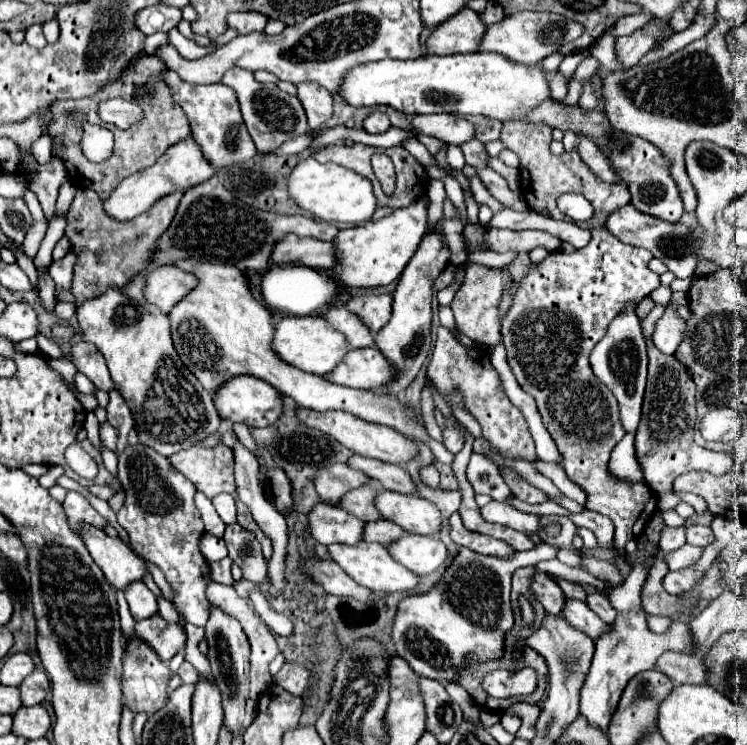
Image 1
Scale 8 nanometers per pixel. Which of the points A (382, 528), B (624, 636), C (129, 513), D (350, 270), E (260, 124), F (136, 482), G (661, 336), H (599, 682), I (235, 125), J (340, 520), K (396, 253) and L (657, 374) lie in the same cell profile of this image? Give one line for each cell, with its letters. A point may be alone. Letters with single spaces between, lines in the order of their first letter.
A
B H
C F
D K
E
G
I
J
L

